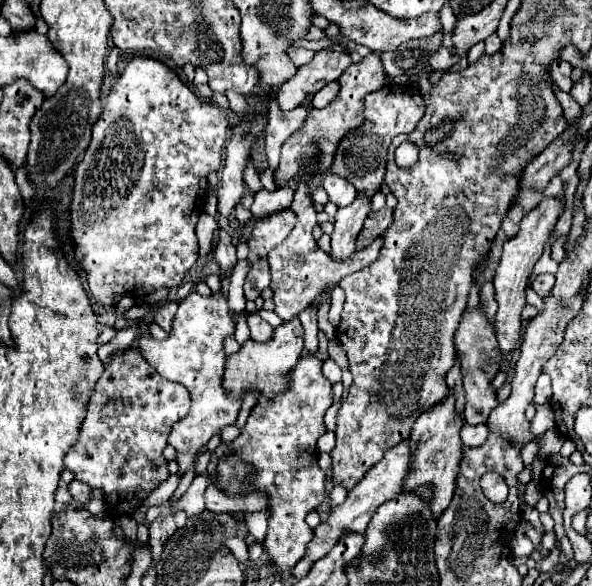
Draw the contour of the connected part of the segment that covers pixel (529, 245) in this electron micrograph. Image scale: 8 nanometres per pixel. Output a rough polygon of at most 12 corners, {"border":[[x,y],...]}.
{"border":[[544,197],[504,243],[494,281],[502,353],[520,343],[524,287],[560,203]]}

